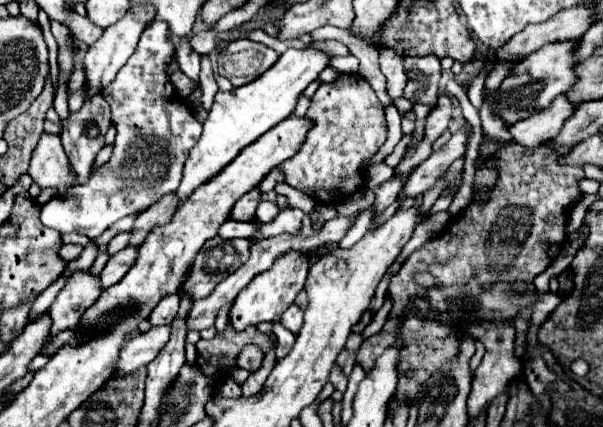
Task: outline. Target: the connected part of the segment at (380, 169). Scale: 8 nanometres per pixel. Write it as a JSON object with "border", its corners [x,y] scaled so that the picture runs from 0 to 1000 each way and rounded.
{"border":[[[619,384],[609,403],[605,403],[605,440],[625,440],[629,431],[635,431],[638,422],[652,417],[652,393],[638,389],[638,384]]]}

